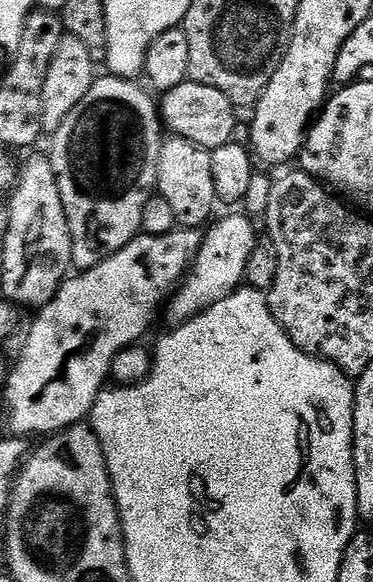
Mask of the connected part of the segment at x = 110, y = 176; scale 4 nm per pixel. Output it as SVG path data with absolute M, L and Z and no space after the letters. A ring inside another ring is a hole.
M109 73L103 76L103 79L102 76L95 78L92 89L88 89L88 97L64 117L58 130L53 132L54 144L48 148L70 230L72 263L78 269L100 265L100 261L124 249L124 245L140 234L144 205L155 194L158 185L158 162L164 142L159 104L141 87L141 82Z

